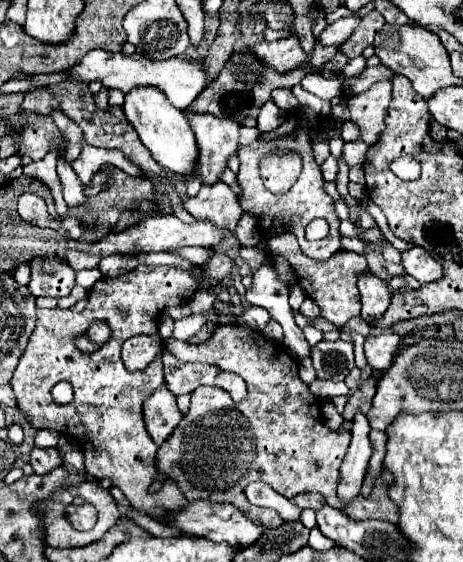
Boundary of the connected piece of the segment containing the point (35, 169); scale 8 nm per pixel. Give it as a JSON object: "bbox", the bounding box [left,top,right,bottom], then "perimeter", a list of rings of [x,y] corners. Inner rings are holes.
{"bbox":[22,152,69,217],"perimeter":[[[49,152],[42,160],[22,166],[23,174],[42,180],[47,184],[54,198],[56,211],[61,217],[66,217],[69,207],[67,206],[62,193],[62,186],[56,171],[57,152]]]}

